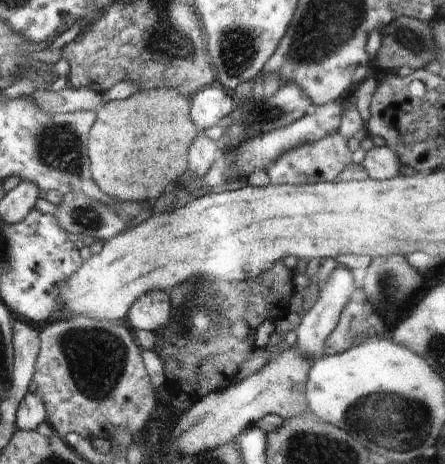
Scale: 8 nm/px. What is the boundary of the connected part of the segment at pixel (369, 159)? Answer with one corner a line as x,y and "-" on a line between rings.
386,145
367,150
361,164
368,176
374,180
386,180
398,176
402,165
396,153

